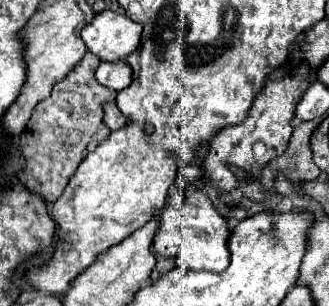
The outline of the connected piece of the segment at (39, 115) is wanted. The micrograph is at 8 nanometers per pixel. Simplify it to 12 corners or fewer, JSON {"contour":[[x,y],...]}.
{"contour":[[86,53],[20,135],[22,181],[62,195],[116,91]]}

